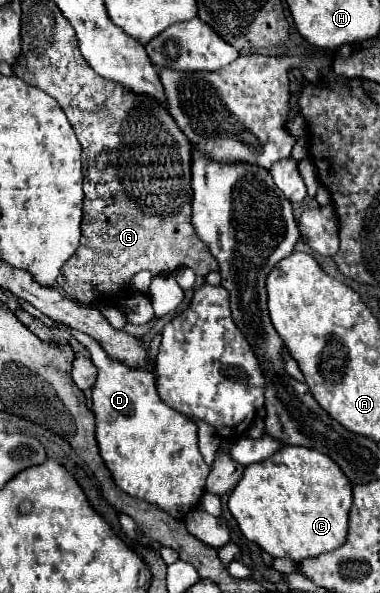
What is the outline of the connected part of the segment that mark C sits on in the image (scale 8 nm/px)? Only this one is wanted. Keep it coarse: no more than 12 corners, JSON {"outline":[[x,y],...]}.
{"outline":[[308,447],[248,465],[242,535],[302,561],[346,541],[352,487]]}

